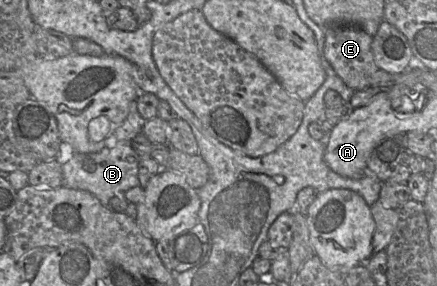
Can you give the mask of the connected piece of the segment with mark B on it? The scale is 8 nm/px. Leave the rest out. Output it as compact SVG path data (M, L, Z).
M136 101L131 102L128 114L111 137L111 145L93 153L74 152L68 161L61 160L63 185L67 188L85 190L93 194L102 205L109 205L115 195L124 195L130 188L139 186L138 169L140 157L132 148L132 140L142 132L145 120L137 111Z

